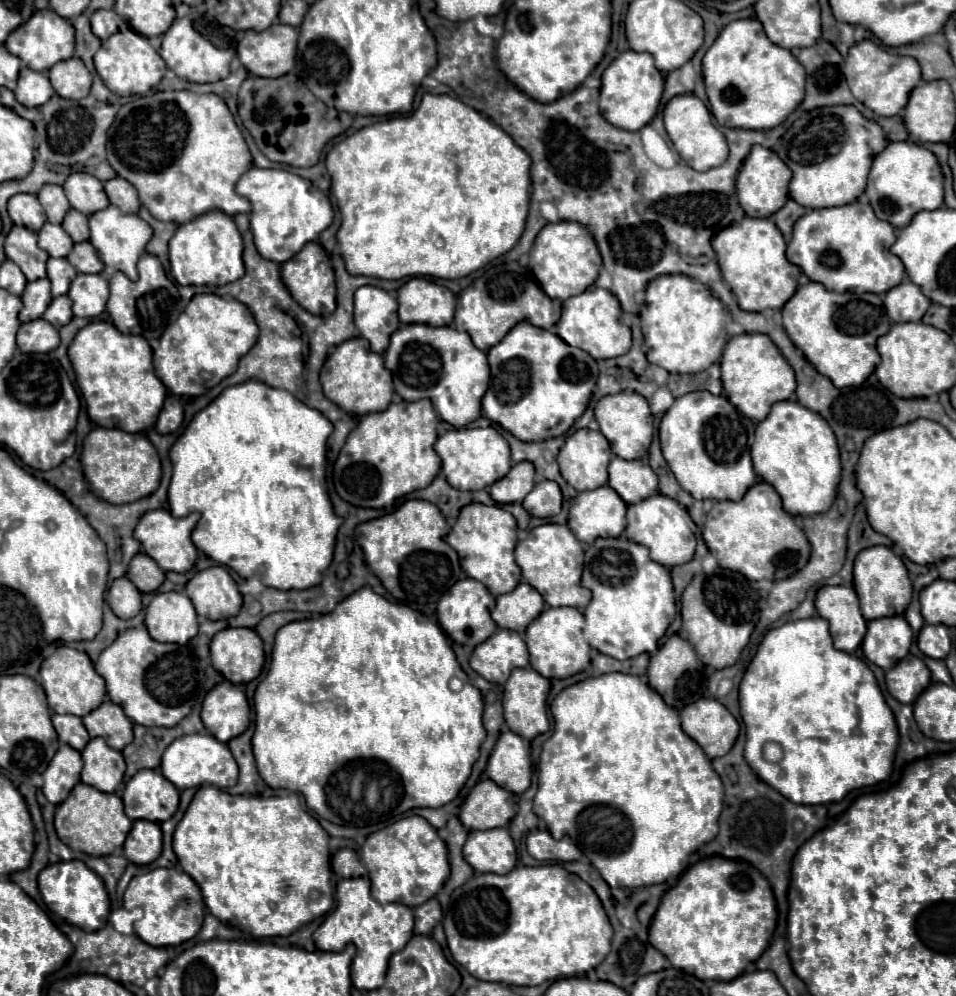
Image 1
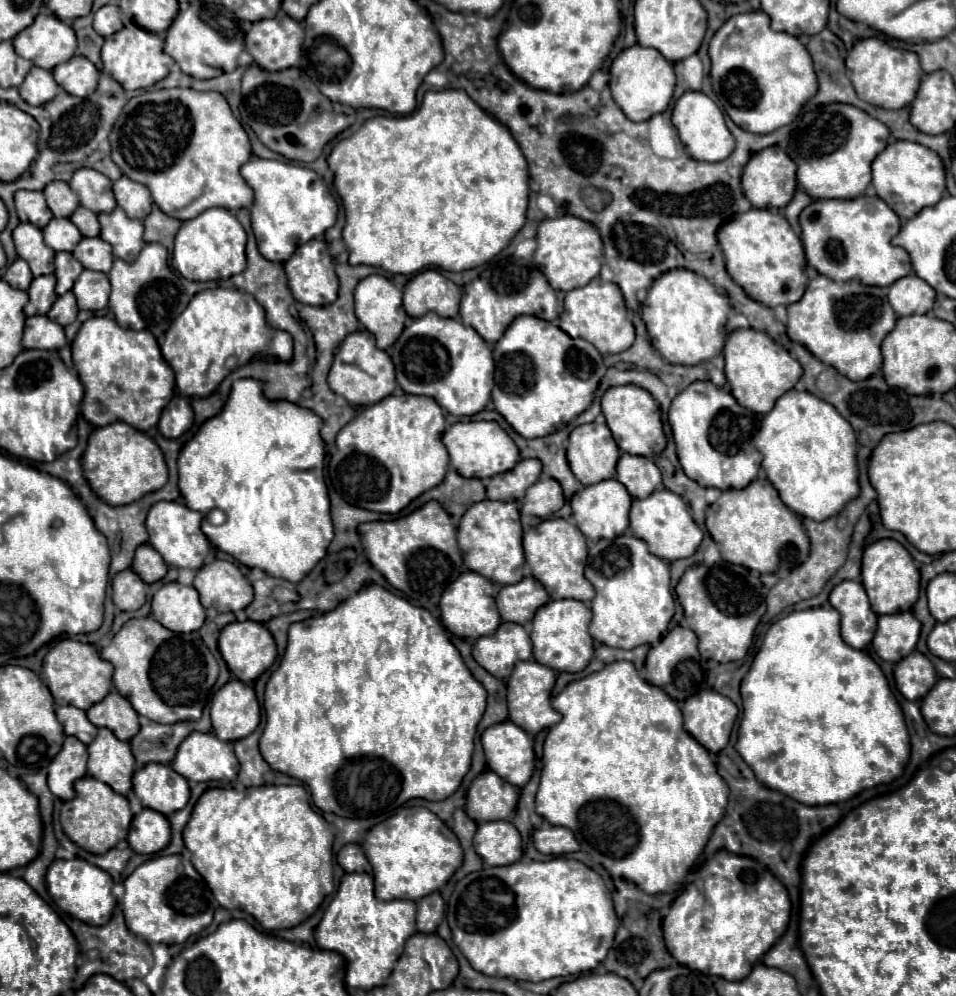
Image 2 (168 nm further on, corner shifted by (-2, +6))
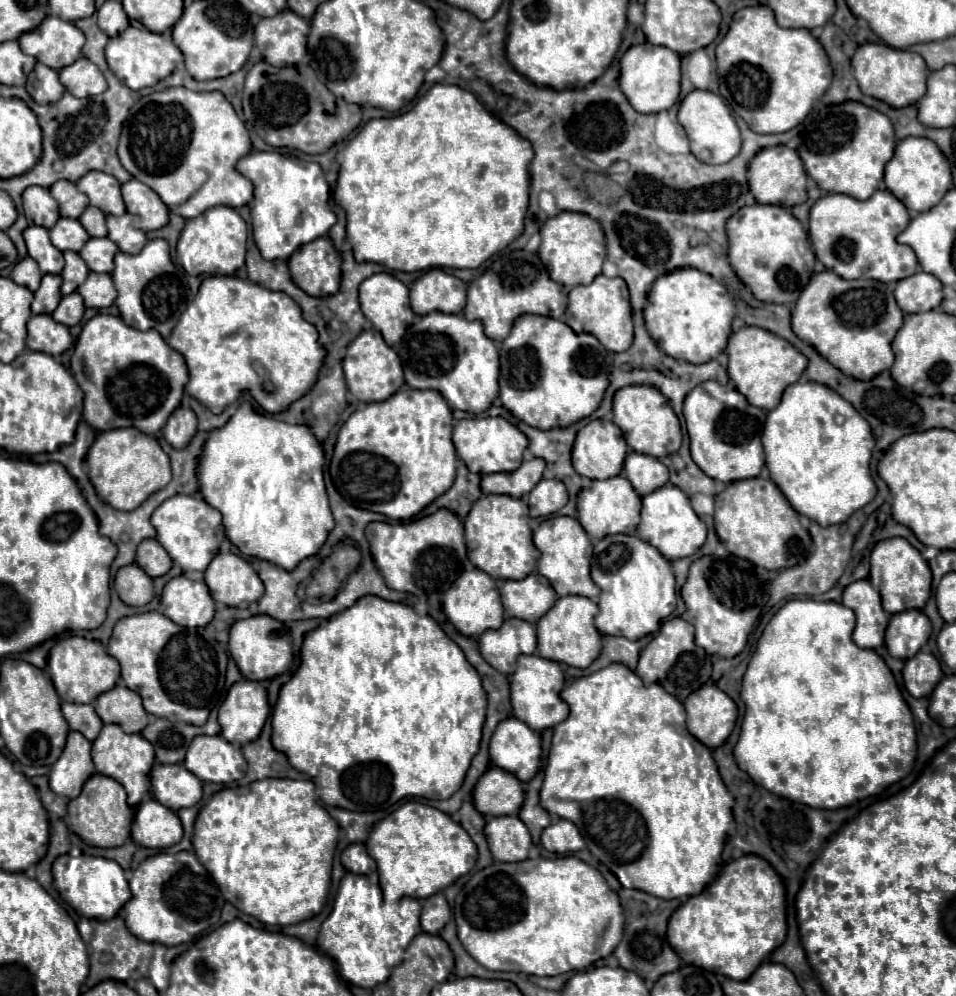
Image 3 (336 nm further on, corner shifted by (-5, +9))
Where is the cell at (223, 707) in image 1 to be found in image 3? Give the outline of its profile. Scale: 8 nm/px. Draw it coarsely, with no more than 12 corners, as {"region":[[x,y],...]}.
{"region":[[235,682],[219,708],[221,734],[259,736],[269,702],[263,684]]}

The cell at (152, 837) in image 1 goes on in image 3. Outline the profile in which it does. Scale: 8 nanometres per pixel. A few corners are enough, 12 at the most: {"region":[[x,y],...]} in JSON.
{"region":[[153,798],[137,806],[135,844],[161,850],[177,844],[181,820]]}

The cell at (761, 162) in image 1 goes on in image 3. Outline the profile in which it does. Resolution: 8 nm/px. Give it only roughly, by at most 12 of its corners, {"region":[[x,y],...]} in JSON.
{"region":[[787,146],[763,148],[749,164],[759,204],[807,200],[807,174]]}

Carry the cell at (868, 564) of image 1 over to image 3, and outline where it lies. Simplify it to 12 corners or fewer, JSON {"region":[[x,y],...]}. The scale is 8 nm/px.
{"region":[[905,538],[871,550],[869,582],[889,614],[921,610],[931,570]]}

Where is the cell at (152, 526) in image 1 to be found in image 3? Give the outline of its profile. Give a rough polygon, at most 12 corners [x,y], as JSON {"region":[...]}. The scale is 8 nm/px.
{"region":[[177,494],[151,516],[183,570],[205,570],[225,538],[221,512]]}

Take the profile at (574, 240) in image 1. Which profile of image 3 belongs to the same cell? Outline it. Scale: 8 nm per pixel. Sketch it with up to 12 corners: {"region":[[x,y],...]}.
{"region":[[559,212],[541,228],[539,258],[561,286],[601,274],[597,220]]}

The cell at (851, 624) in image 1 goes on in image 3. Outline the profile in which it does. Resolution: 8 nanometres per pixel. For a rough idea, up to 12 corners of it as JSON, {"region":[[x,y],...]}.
{"region":[[869,580],[843,590],[843,604],[855,612],[853,642],[883,644],[889,614]]}

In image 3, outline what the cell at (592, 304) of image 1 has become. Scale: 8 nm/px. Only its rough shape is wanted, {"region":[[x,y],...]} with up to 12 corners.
{"region":[[599,274],[575,286],[563,316],[609,352],[633,344],[629,290]]}

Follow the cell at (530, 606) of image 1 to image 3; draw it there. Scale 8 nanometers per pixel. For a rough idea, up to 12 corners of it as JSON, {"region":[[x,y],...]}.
{"region":[[541,574],[505,580],[505,619],[535,624],[557,600]]}

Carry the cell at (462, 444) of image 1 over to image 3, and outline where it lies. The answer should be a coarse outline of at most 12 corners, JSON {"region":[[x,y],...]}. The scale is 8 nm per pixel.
{"region":[[503,418],[453,426],[457,456],[477,474],[513,472],[527,436]]}

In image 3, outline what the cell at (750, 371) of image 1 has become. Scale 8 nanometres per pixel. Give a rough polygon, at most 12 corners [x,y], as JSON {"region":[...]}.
{"region":[[757,326],[733,332],[727,374],[751,406],[773,410],[807,358]]}

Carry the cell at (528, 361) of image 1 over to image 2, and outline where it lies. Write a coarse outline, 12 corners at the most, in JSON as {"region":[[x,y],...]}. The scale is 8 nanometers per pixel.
{"region":[[532,315],[494,347],[494,407],[518,435],[584,413],[592,343]]}

